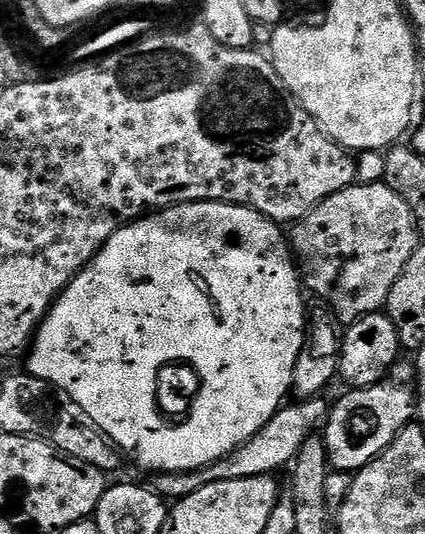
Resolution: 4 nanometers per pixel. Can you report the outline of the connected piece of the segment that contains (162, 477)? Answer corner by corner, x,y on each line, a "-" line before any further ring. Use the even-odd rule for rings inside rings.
319,396
294,400
283,405
282,409
277,410
272,416
272,420
268,420
268,424
264,424
264,428
260,428
260,432
256,432
256,436
252,436
247,442
240,444
240,448
228,452
228,456
192,472
158,474
155,477
155,482
152,482
152,489
157,494
161,494
163,499
177,500
184,496
192,496
192,492
200,492
200,488
204,488
204,484
216,484
216,480
248,480
252,476
277,475
277,470
282,470
285,466
287,469
293,463
300,448
304,448
304,440
308,440
317,431
314,429
317,426
318,429
325,427
328,417
328,402
326,406
326,400
325,397

